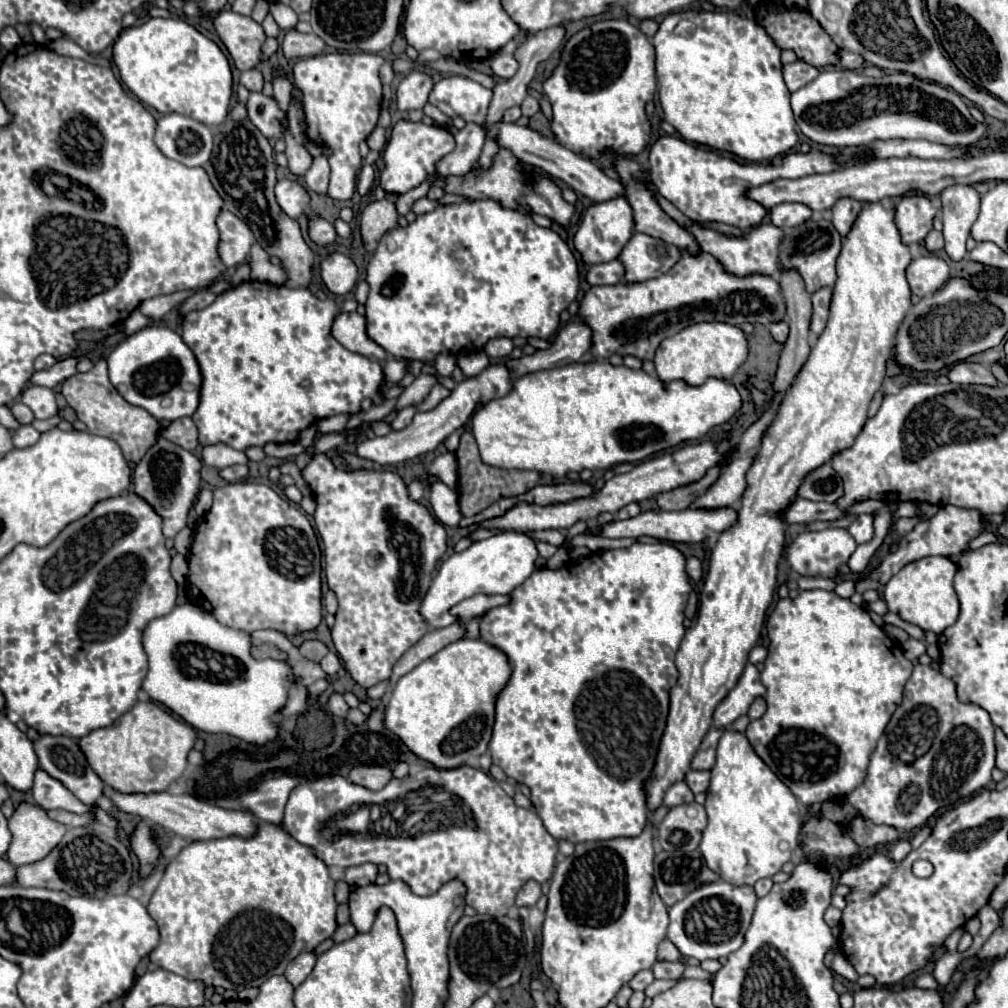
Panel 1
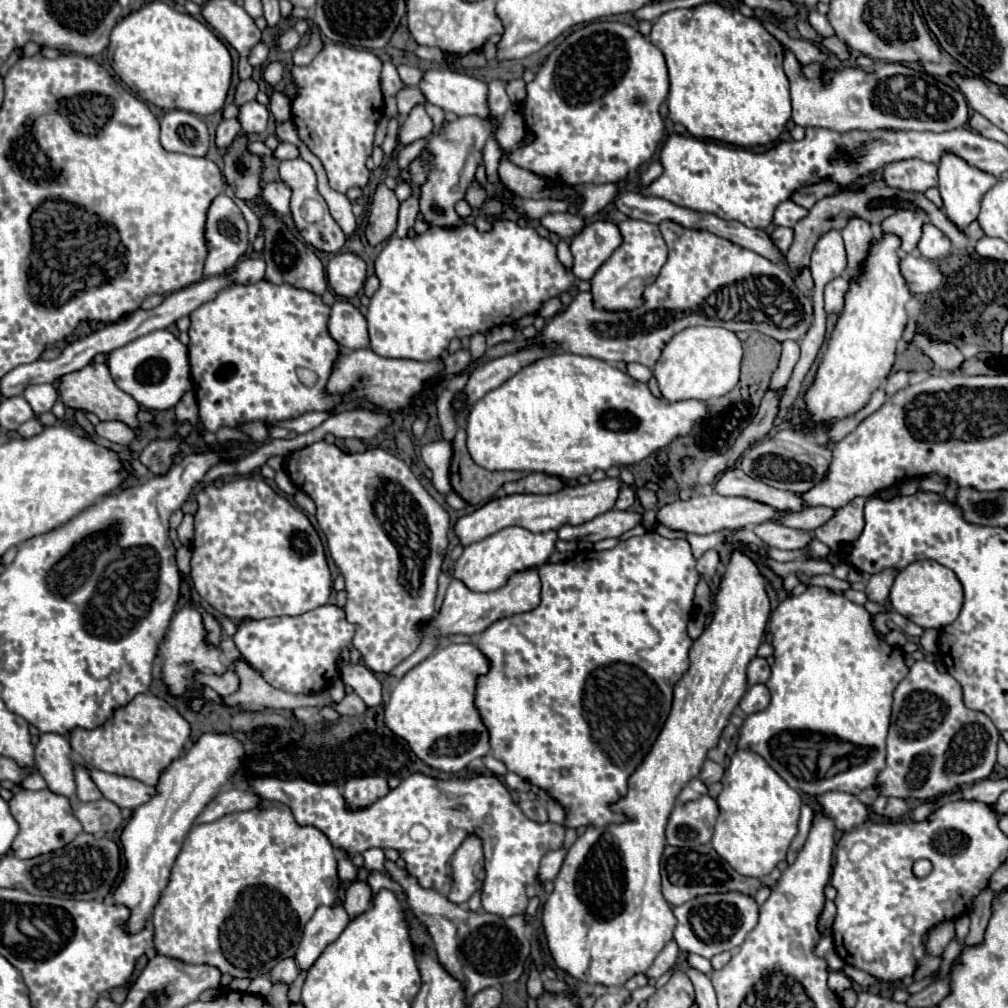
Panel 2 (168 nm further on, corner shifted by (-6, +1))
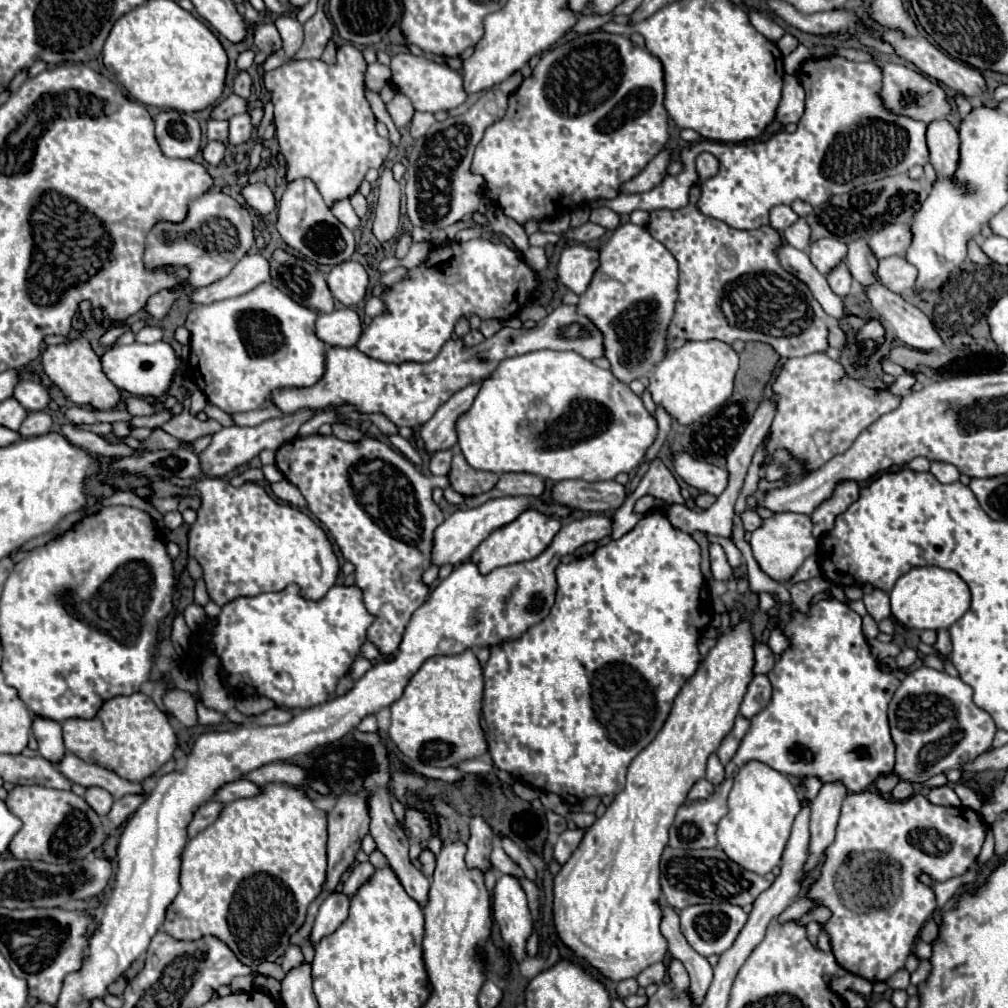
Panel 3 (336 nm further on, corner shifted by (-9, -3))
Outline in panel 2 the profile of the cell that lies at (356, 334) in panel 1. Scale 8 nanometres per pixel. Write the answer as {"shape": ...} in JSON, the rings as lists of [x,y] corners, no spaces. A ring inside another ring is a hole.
{"shape":[[[335,301],[331,307],[331,317],[327,323],[329,335],[337,341],[343,351],[355,351],[369,347],[367,321],[357,307],[349,301]]]}

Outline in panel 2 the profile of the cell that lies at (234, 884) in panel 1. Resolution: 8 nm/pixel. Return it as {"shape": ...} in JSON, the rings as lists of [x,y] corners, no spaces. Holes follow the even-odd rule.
{"shape":[[[261,801],[255,809],[229,813],[229,815],[221,817],[219,821],[195,825],[189,831],[189,835],[185,837],[185,843],[181,847],[181,853],[173,865],[171,881],[169,881],[167,889],[163,891],[163,895],[155,907],[155,913],[153,913],[155,951],[163,953],[165,957],[175,957],[175,959],[181,959],[187,963],[209,963],[209,965],[219,967],[221,973],[229,973],[233,977],[249,977],[249,979],[259,977],[259,975],[271,971],[283,957],[295,955],[305,923],[313,917],[313,913],[319,905],[329,905],[329,907],[335,905],[337,887],[339,887],[337,859],[335,859],[335,847],[331,845],[331,841],[319,829],[315,829],[311,825],[299,825],[287,805],[283,805],[279,801]]]}

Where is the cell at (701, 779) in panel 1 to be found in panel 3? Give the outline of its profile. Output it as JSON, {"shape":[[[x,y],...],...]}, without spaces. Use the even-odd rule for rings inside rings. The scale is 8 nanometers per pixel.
{"shape":[[[710,755],[708,767],[706,767],[706,779],[714,785],[720,785],[724,781],[724,765],[718,761],[716,755]]]}

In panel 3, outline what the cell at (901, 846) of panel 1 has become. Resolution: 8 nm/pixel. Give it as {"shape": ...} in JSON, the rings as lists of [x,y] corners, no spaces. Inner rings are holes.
{"shape":[[[944,785],[944,787],[930,789],[928,801],[934,803],[934,805],[950,805],[950,807],[958,807],[958,805],[960,805],[960,799],[958,799],[958,795],[954,793],[952,785]]]}

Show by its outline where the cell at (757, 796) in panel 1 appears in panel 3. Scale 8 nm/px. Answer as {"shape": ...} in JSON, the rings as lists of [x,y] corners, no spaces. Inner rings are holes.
{"shape":[[[748,761],[734,777],[734,785],[728,795],[728,813],[718,823],[720,849],[742,869],[758,875],[770,873],[782,861],[786,841],[790,837],[790,825],[802,809],[800,799],[786,775],[774,771],[766,763]]]}

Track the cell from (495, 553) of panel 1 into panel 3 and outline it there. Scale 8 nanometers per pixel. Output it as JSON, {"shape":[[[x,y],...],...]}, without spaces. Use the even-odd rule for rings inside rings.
{"shape":[[[524,511],[516,521],[510,525],[494,531],[488,539],[480,543],[480,547],[472,553],[472,561],[478,565],[480,573],[490,573],[502,565],[514,565],[522,561],[530,561],[538,557],[554,539],[554,535],[560,531],[562,523],[558,519],[550,519],[538,511]]]}

